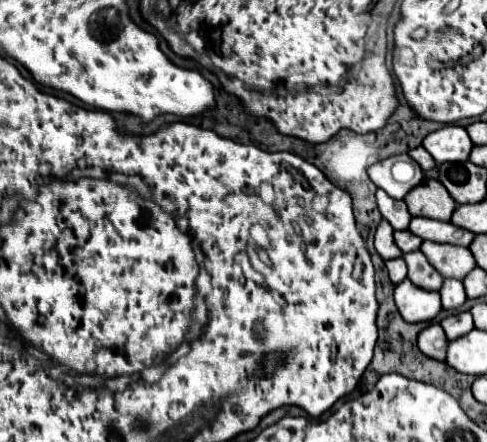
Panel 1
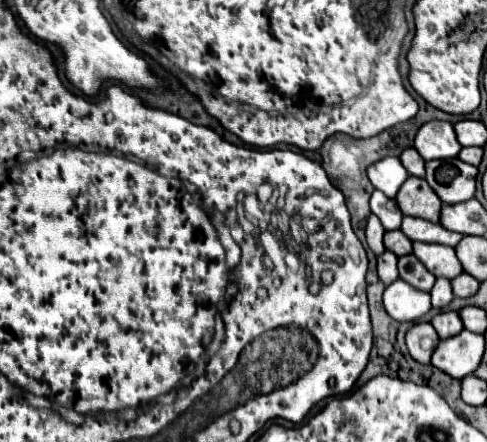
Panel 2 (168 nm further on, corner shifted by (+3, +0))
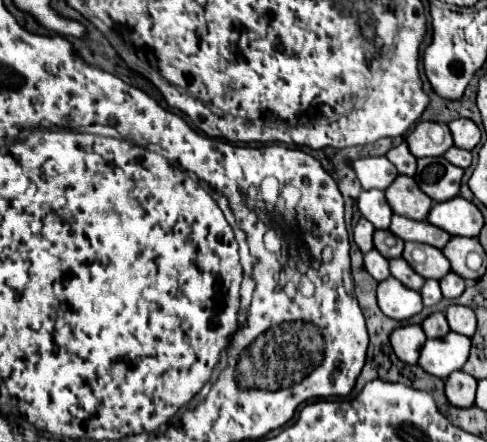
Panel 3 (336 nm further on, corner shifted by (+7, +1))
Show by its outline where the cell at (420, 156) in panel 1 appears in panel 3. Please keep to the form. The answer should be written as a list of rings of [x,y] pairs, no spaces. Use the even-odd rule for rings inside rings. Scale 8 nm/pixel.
[[[400,143],[398,147],[390,149],[390,151],[386,153],[386,157],[396,165],[398,173],[414,177],[414,173],[416,173],[416,157],[410,153],[410,149],[408,149],[406,143]]]

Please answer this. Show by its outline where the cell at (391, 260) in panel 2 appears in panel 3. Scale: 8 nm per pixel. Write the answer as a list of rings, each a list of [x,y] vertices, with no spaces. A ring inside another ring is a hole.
[[[372,249],[364,255],[364,267],[366,271],[376,279],[376,281],[384,281],[390,277],[390,269],[388,269],[388,259],[384,255],[380,255],[378,249]]]

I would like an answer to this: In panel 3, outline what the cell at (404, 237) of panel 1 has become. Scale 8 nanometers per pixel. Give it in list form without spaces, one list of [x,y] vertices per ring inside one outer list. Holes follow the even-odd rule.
[[[376,231],[374,233],[374,247],[386,257],[386,259],[394,259],[402,255],[404,249],[404,241],[400,241],[400,237],[392,235],[390,231]]]

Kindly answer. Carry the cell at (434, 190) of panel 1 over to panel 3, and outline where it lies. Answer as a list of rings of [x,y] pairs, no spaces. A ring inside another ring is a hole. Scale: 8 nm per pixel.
[[[398,175],[384,193],[396,215],[404,215],[408,219],[426,219],[430,213],[432,199],[420,191],[414,177]]]

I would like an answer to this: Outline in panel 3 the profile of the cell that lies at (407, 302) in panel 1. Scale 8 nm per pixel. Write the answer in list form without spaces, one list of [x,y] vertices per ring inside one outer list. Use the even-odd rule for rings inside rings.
[[[394,277],[378,283],[378,307],[384,315],[396,321],[406,321],[424,309],[420,293],[400,285],[400,281],[396,281]]]

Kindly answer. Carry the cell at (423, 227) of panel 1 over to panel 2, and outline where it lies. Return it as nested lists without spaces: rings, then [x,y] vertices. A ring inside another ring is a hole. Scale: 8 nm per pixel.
[[[404,216],[400,230],[412,240],[412,242],[434,242],[434,244],[444,244],[444,246],[456,246],[462,238],[462,234],[458,232],[450,232],[446,228],[442,228],[440,224],[432,224],[428,220],[422,218],[412,218],[412,216]]]

